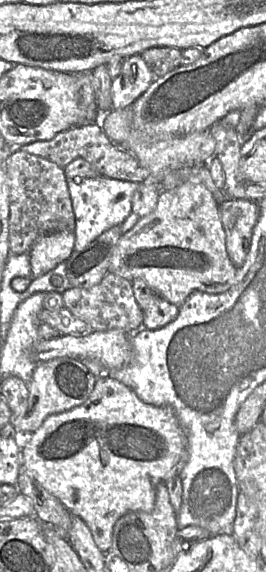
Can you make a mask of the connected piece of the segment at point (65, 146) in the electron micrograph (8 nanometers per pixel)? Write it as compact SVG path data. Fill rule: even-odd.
M98 123L75 126L57 133L52 139L23 144L18 149L50 160L62 169L80 157L92 164L100 175L106 177L141 183L149 176L148 170L139 164L136 157L129 150L112 142Z

